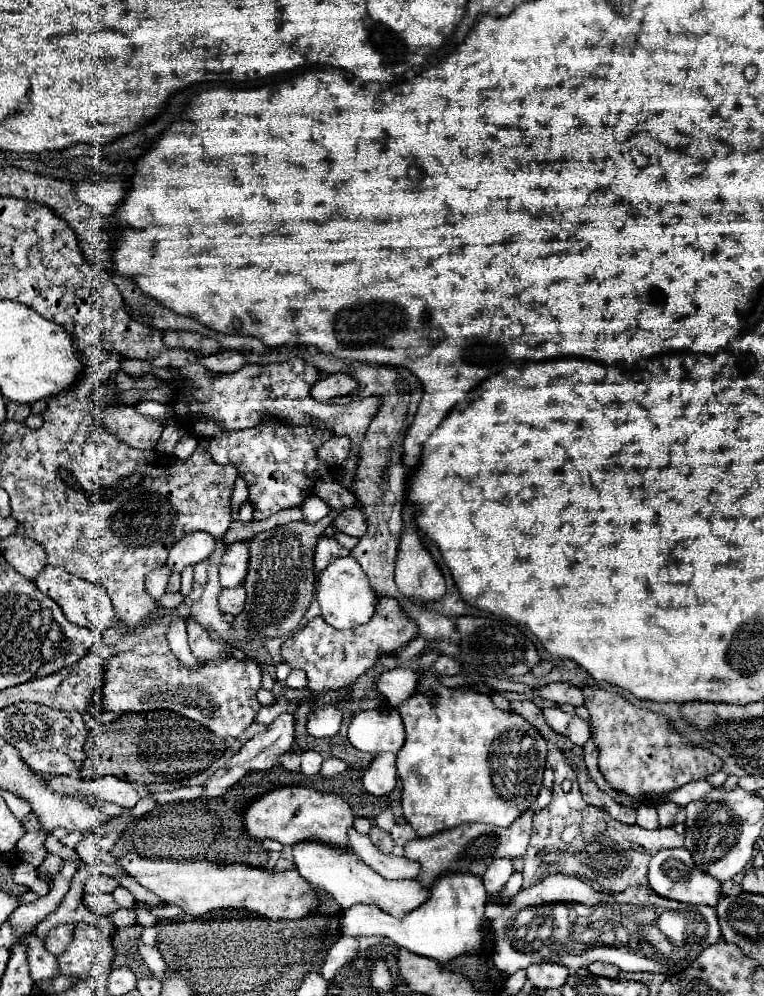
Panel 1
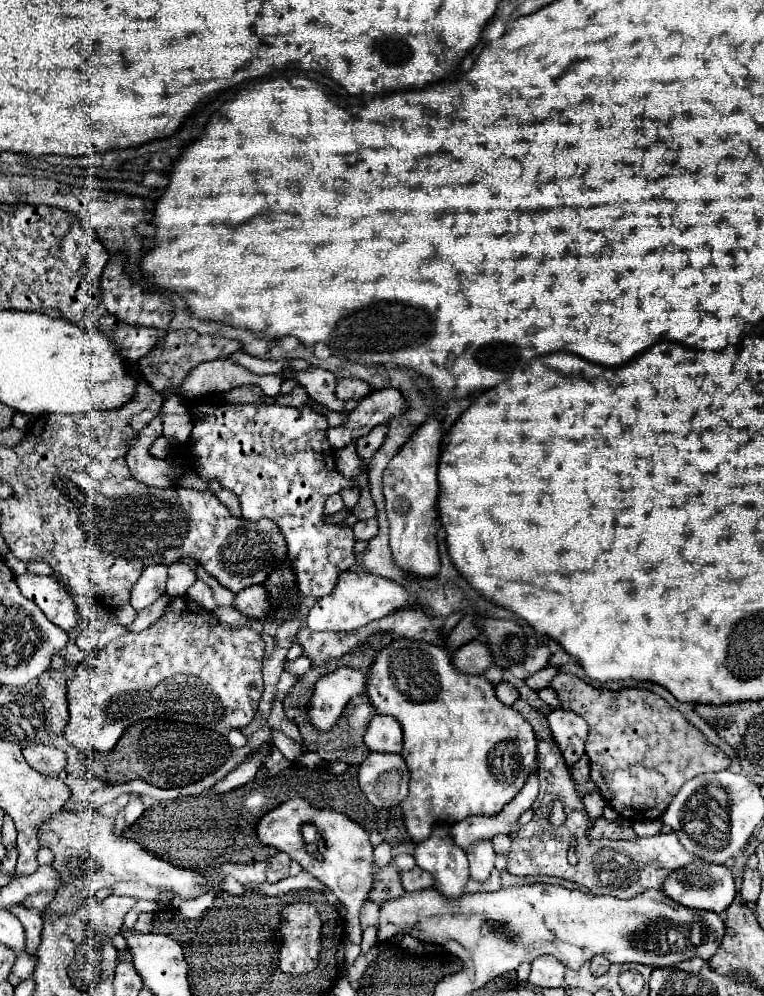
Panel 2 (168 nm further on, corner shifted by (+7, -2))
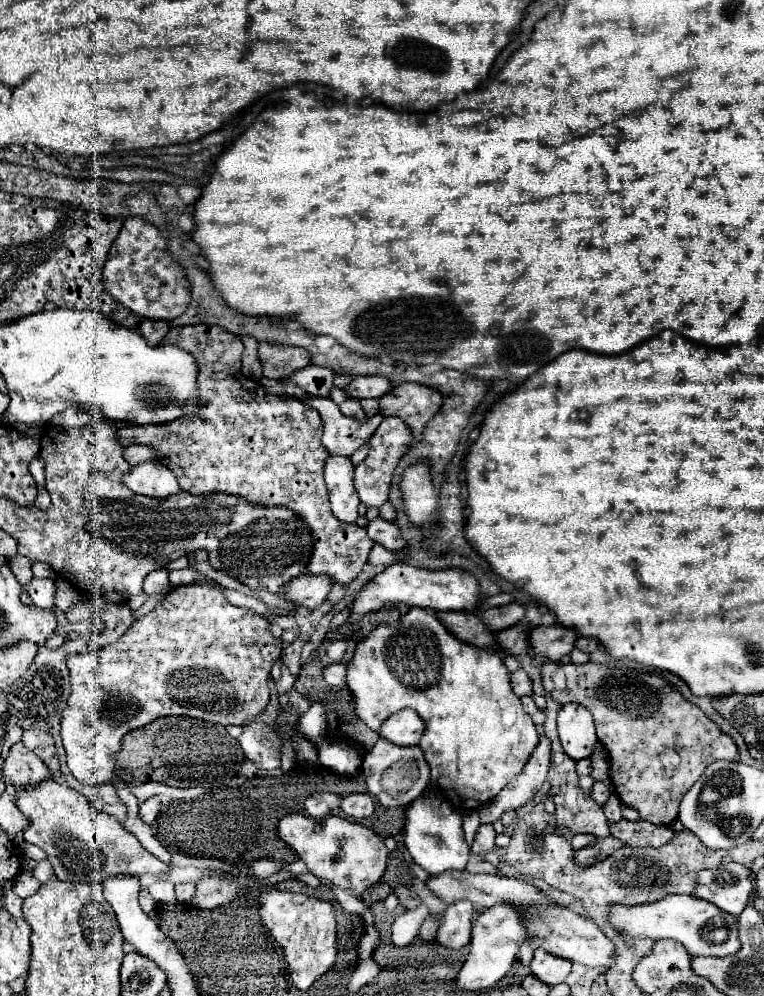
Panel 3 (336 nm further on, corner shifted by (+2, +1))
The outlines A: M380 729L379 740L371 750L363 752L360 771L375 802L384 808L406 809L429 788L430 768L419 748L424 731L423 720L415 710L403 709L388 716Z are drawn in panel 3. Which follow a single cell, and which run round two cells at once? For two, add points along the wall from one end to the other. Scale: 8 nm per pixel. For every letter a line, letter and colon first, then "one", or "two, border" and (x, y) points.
A: two, border (380, 737), (398, 745), (418, 745)

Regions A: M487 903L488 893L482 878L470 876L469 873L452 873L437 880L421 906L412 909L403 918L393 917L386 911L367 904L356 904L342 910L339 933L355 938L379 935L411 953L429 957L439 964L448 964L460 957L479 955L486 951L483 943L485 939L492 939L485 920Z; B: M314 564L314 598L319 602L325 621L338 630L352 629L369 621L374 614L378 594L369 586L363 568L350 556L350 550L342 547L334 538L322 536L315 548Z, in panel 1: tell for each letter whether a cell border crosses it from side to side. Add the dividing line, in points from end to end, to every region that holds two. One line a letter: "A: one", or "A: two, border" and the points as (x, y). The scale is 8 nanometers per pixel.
A: one
B: two, border (349, 556), (345, 555), (333, 560), (316, 574)

